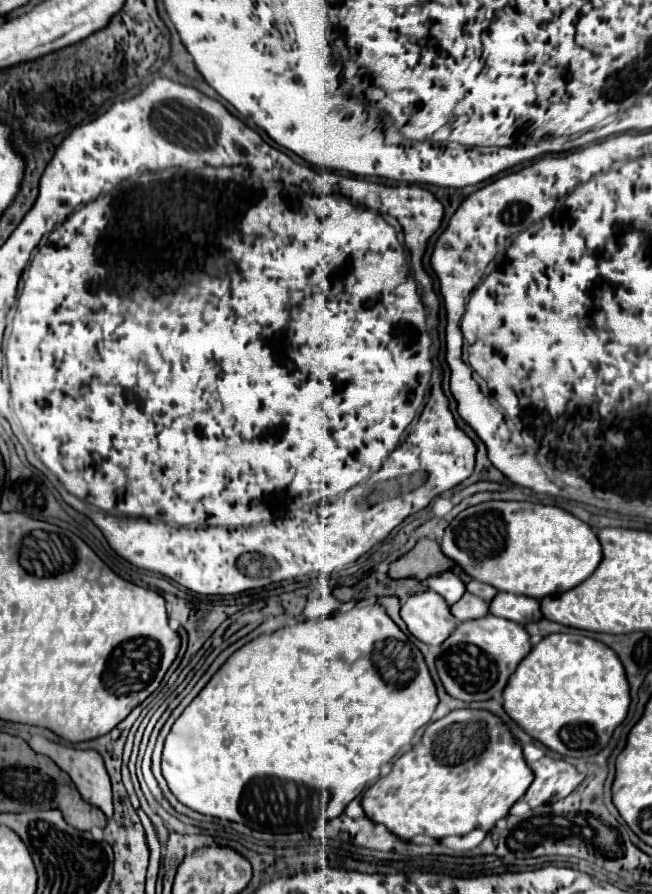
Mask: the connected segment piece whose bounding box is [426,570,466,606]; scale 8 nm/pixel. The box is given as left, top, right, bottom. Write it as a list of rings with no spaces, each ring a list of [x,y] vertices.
[[[442,572],[442,574],[438,574],[438,576],[430,576],[428,580],[426,580],[426,584],[428,584],[428,588],[430,590],[434,590],[434,592],[438,592],[450,606],[454,604],[454,602],[458,602],[460,598],[462,598],[462,594],[466,592],[466,586],[464,586],[464,582],[454,574],[454,572]]]

